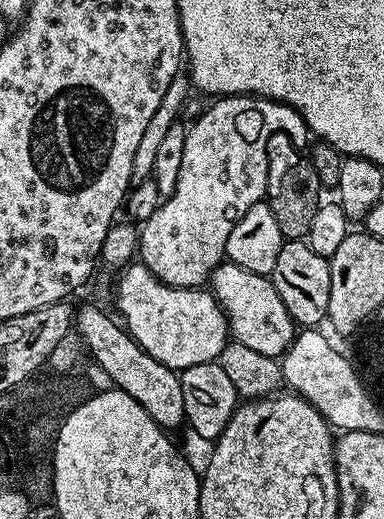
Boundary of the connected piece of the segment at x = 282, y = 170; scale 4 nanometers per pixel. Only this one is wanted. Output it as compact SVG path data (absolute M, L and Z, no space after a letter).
M276 132L267 138L267 203L271 206L271 214L275 214L275 222L279 222L279 230L285 240L305 240L311 230L311 221L315 218L315 210L323 202L323 189L316 177L312 162L297 148L292 135L287 132Z

